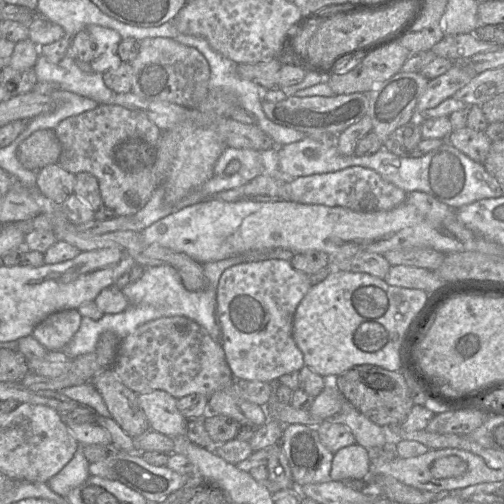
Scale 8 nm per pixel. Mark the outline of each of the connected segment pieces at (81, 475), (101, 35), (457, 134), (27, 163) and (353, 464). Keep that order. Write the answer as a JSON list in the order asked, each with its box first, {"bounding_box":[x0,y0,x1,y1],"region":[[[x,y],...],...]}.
[{"bounding_box":[47,446,90,498],"region":[[[79,446],[71,461],[47,482],[49,488],[65,498],[73,488],[81,485],[90,476],[89,464]]]},{"bounding_box":[85,25,123,74],"region":[[[89,25],[85,31],[95,44],[94,56],[90,62],[92,71],[104,74],[118,68],[122,64],[118,55],[118,45],[123,39],[121,35],[113,29],[98,25]]]},{"bounding_box":[446,126,491,164],"region":[[[467,126],[453,130],[446,140],[472,160],[481,164],[484,164],[491,146],[491,141],[485,132],[477,132]]]},{"bounding_box":[17,129,61,171],"region":[[[52,129],[35,131],[20,143],[17,150],[20,164],[32,171],[56,164],[60,154],[61,143]]]},{"bounding_box":[330,443,370,487],"region":[[[355,443],[334,453],[330,471],[331,481],[353,483],[356,484],[357,487],[363,487],[364,484],[362,482],[367,480],[369,475],[370,451],[363,446]]]}]

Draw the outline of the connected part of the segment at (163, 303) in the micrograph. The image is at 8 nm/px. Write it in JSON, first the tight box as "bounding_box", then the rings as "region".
{"bounding_box":[62,249,294,358],"region":[[[285,249],[248,251],[224,260],[203,264],[203,272],[208,280],[204,290],[188,290],[174,267],[154,266],[145,267],[142,276],[135,282],[122,289],[128,301],[126,309],[120,313],[104,314],[99,320],[92,320],[85,316],[81,318],[81,325],[71,341],[62,350],[70,358],[88,354],[95,351],[100,335],[105,331],[114,332],[119,339],[124,339],[140,325],[162,317],[184,316],[204,327],[213,340],[221,341],[221,329],[217,319],[217,286],[222,273],[237,264],[265,260],[291,261],[294,253]]]}

